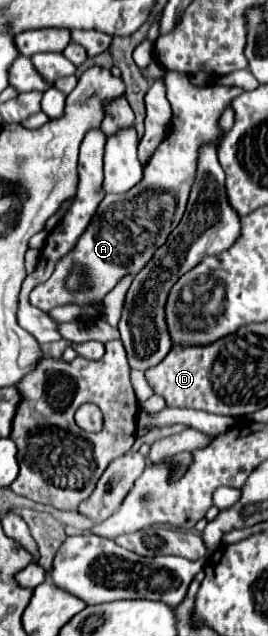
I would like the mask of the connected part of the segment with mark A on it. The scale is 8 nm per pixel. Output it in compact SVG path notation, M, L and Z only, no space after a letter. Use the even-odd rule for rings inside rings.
M172 71L164 73L166 97L172 107L172 131L152 155L144 167L144 177L138 185L122 195L106 195L98 205L90 225L78 239L76 247L64 255L50 277L50 281L38 285L30 293L30 303L42 311L50 311L60 305L94 305L104 299L114 285L126 277L136 275L152 259L154 251L166 243L172 229L180 223L186 209L186 199L196 175L198 147L206 141L218 141L218 119L230 101L244 93L240 87L224 87L218 83L192 85L188 75L178 75ZM72 265L84 265L90 275L92 289L84 293L70 293L64 287L64 277Z

